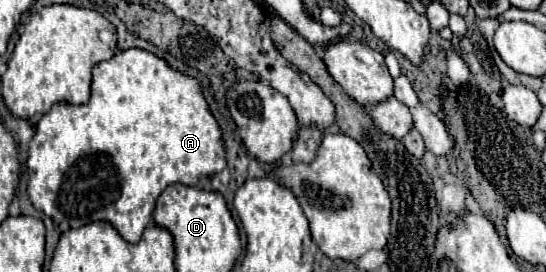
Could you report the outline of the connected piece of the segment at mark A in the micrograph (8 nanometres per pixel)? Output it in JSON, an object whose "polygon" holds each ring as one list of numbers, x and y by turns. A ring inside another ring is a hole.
{"polygon":[[126,49,126,51,118,51,112,59,108,61,100,61,94,65,92,69,92,97,88,103,84,105,64,105,64,101,60,101,60,105,54,105,36,125,36,135,30,141,30,151,28,151,28,195,30,201,36,209,44,211,48,217,52,217,52,221,62,229,74,229,74,227,82,227,86,223,92,221,110,221,118,233,128,241,128,243,138,243,142,237,142,231,146,229,146,225,152,221,152,213,154,213,154,203,158,199,158,195,172,183,182,183,182,185,196,185,202,177,206,175,214,175,218,171,222,171,226,167,226,149,224,149,224,141,222,141,222,129,216,121,216,117,212,115,204,95,202,95,202,83,178,69,172,69,164,59,156,57,150,51,144,49]]}

